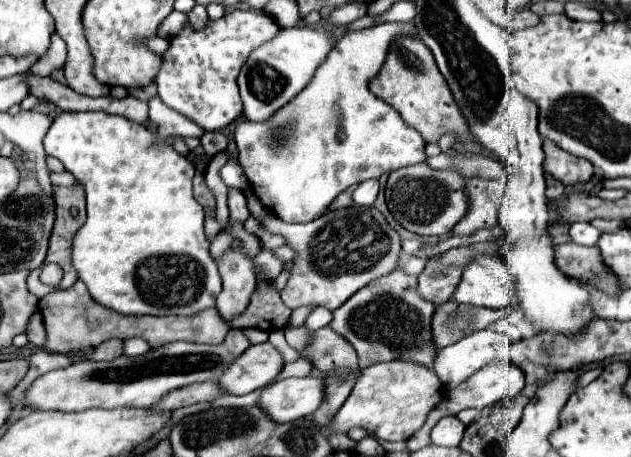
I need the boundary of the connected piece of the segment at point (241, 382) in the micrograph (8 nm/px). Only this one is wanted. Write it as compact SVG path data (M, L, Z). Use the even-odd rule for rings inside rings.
M270 342L254 344L238 356L238 360L234 360L216 382L228 394L248 394L274 382L282 364L282 356Z

